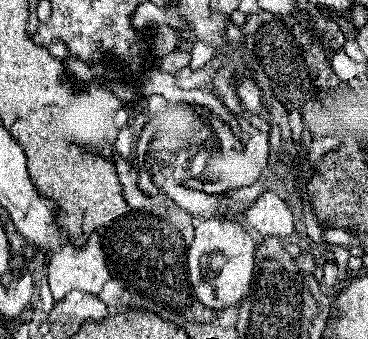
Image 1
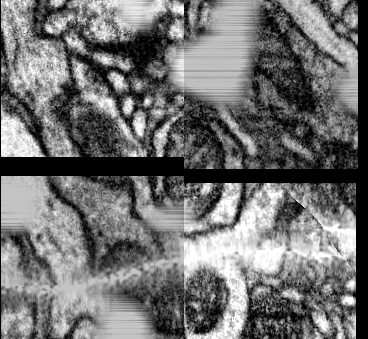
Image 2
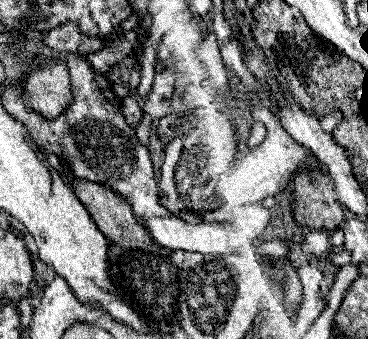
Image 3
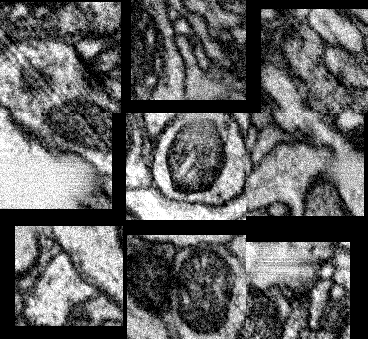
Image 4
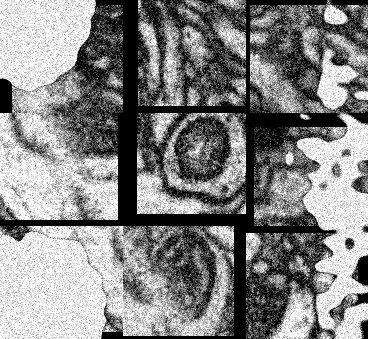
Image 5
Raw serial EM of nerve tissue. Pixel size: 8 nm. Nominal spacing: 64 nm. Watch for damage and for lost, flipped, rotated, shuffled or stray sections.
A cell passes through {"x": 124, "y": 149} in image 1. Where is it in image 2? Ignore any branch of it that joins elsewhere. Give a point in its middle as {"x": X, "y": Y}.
{"x": 139, "y": 122}

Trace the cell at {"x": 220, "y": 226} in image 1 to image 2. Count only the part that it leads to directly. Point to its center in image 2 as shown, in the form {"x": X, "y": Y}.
{"x": 214, "y": 301}

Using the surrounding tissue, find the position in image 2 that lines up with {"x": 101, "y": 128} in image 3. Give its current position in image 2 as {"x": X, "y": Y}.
{"x": 95, "y": 113}

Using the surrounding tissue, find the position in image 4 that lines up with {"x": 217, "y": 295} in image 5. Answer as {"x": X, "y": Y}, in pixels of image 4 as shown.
{"x": 237, "y": 313}

